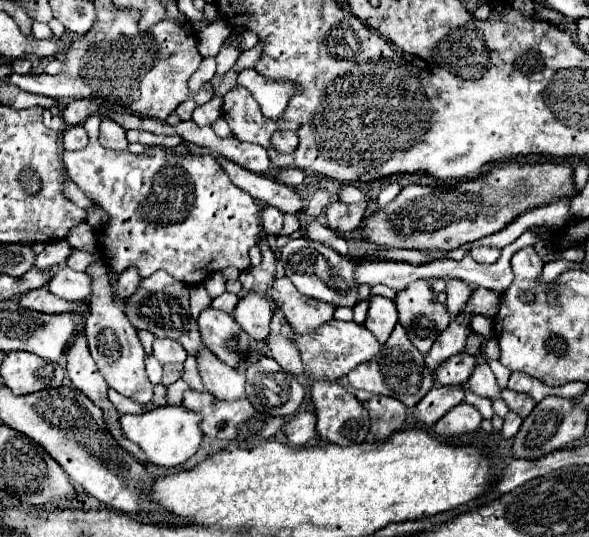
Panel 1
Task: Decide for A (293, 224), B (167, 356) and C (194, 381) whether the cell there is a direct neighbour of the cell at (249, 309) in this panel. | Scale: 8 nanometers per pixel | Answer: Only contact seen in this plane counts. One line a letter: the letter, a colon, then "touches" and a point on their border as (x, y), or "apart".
A: apart
B: apart
C: apart

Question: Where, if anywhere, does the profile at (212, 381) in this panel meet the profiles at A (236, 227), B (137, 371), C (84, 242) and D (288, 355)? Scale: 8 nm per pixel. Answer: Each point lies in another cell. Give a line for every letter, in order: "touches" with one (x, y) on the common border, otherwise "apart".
A: apart
B: apart
C: apart
D: apart

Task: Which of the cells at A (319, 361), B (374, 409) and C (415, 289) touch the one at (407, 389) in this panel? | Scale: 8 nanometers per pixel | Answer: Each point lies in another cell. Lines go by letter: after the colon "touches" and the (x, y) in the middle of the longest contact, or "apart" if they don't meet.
A: touches (363, 362)
B: touches (394, 398)
C: touches (409, 339)

